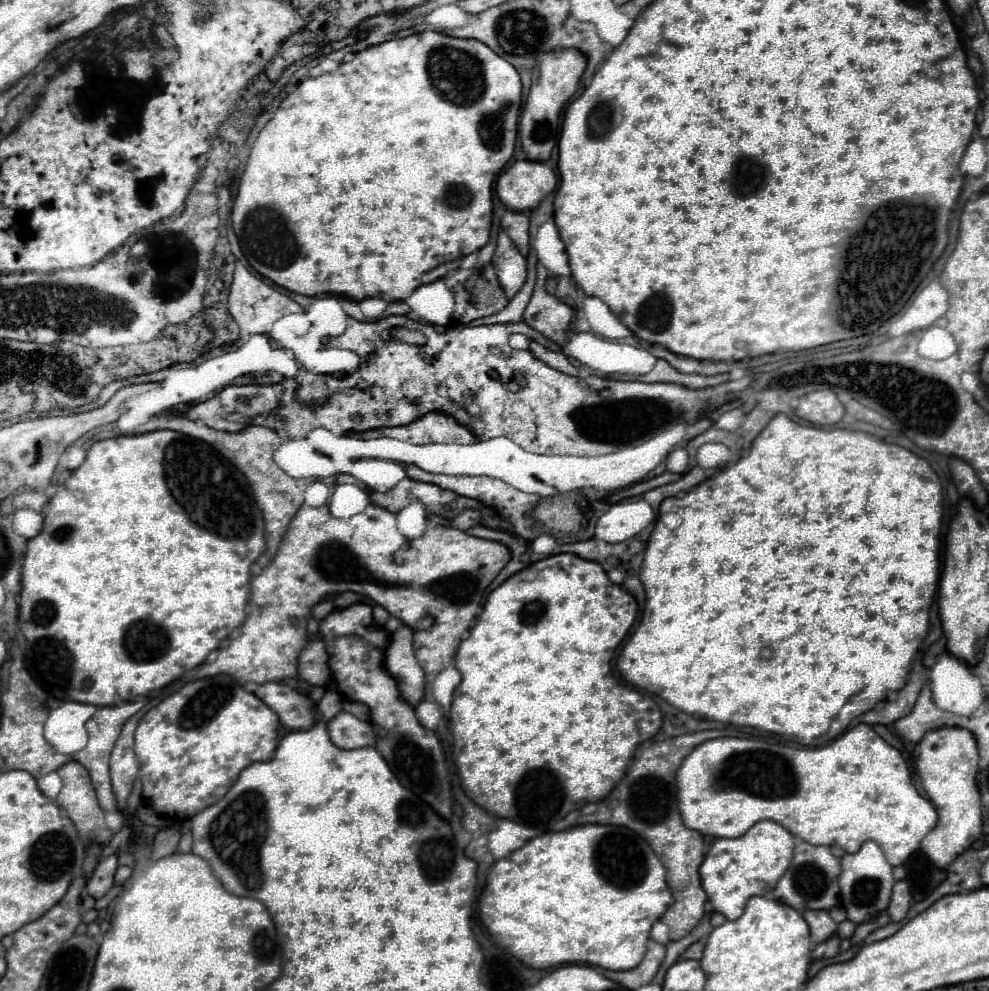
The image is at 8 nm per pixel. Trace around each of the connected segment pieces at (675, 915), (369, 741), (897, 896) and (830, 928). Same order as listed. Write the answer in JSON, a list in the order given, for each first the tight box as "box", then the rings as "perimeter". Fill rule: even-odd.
[{"box":[583,732,707,940],"perimeter":[[[703,732],[683,734],[677,738],[655,742],[653,746],[645,748],[641,756],[631,764],[625,778],[611,792],[611,796],[607,796],[605,802],[599,802],[597,812],[583,818],[583,822],[627,826],[651,844],[653,852],[667,868],[667,884],[675,898],[669,910],[661,916],[661,922],[667,924],[671,930],[669,934],[671,940],[679,940],[687,936],[697,926],[697,922],[705,914],[705,902],[707,902],[707,894],[701,888],[699,872],[697,872],[697,868],[705,858],[703,836],[695,830],[689,830],[681,820],[679,808],[673,808],[677,806],[675,772],[681,766],[683,758],[699,744],[703,744]]]},{"box":[327,712,375,750],"perimeter":[[[341,712],[327,722],[329,736],[335,746],[353,750],[363,746],[375,746],[375,732],[369,722],[355,718],[349,712]]]},{"box":[887,880,911,922],"perimeter":[[[901,880],[893,886],[893,898],[891,898],[891,904],[887,908],[887,914],[889,914],[891,922],[901,922],[907,916],[909,906],[911,906],[909,886],[907,886],[905,880]]]},{"box":[803,910,837,944],"perimeter":[[[805,910],[803,912],[803,918],[807,920],[807,924],[811,928],[811,942],[813,944],[825,942],[837,930],[837,924],[829,916],[829,912],[811,912],[811,910]]]}]

